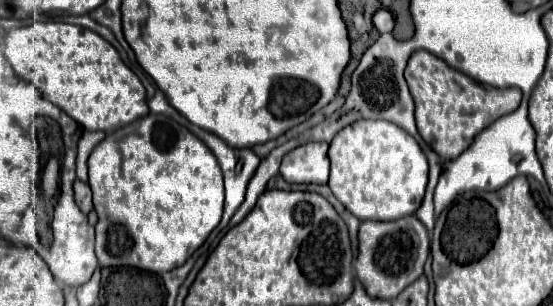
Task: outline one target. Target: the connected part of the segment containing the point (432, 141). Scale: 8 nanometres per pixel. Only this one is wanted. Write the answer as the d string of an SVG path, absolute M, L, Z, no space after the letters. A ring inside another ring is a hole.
M414 52L406 66L406 82L410 86L412 98L416 102L416 126L426 144L442 158L458 158L486 126L504 114L514 112L520 106L522 92L518 88L494 88L468 78L468 88L464 74L450 68L444 60L430 52Z

